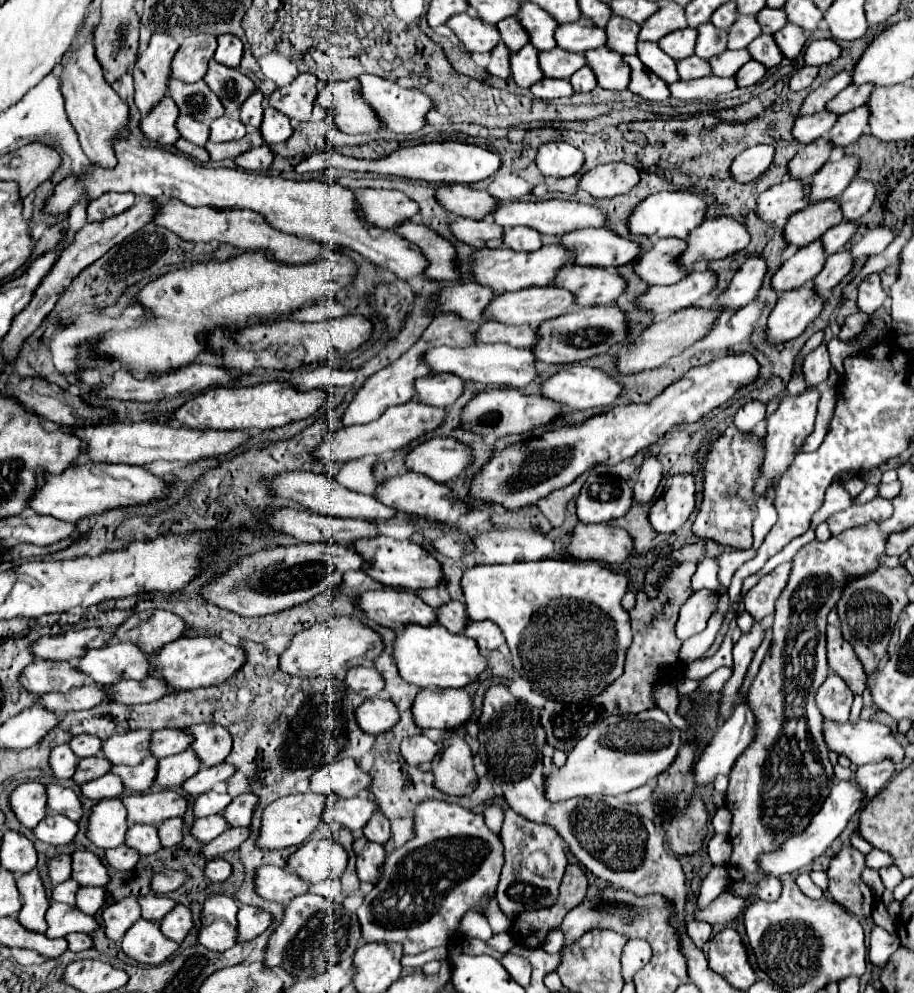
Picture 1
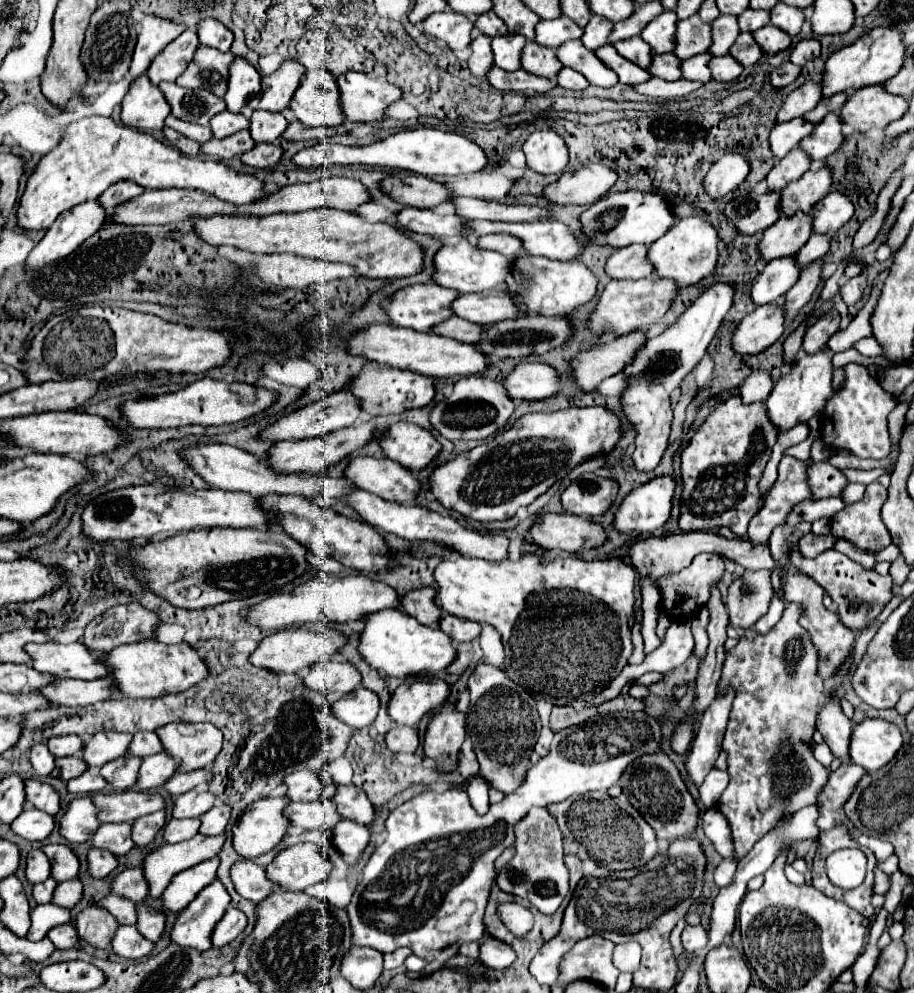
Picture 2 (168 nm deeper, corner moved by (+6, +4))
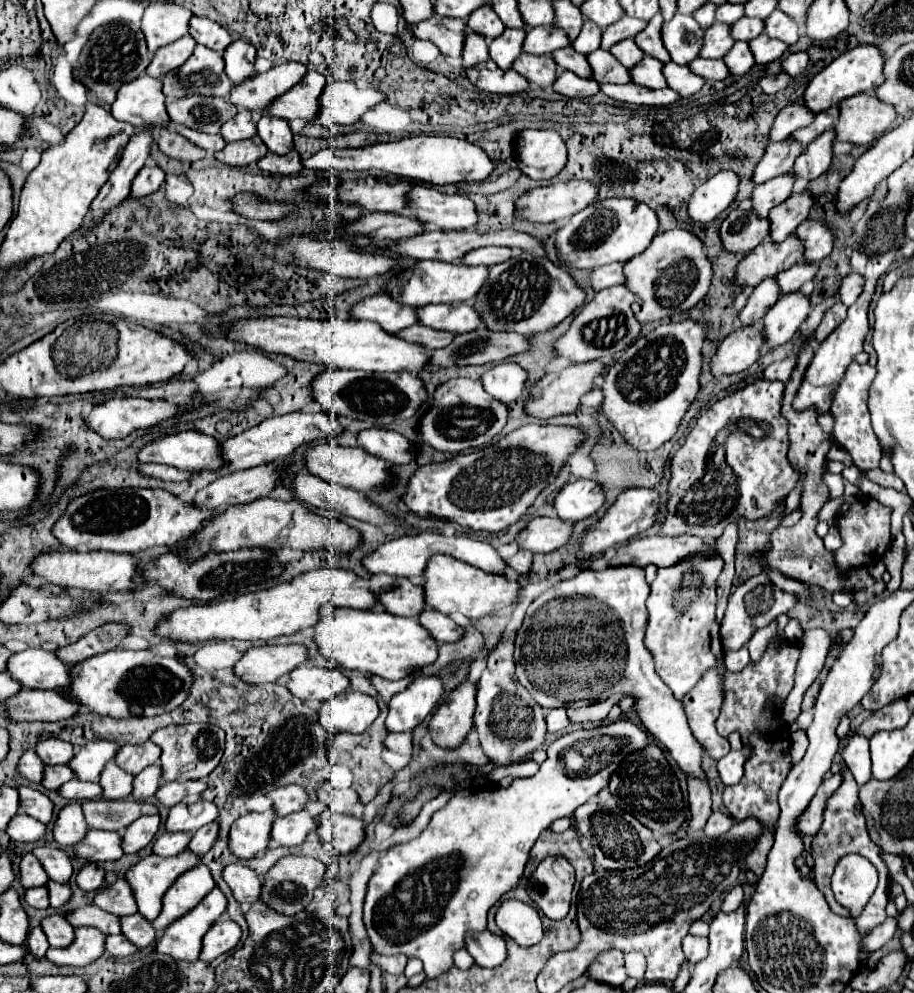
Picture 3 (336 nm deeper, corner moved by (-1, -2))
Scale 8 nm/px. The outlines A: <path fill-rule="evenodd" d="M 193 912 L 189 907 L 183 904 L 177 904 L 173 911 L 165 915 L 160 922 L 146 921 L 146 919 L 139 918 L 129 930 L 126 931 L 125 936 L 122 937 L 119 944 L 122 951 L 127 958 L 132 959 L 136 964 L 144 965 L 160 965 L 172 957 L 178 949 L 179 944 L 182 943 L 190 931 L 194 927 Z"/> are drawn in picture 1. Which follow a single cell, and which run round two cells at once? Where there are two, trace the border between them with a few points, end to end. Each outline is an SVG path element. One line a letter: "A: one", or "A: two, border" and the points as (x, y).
A: two, border (160, 922), (160, 930), (178, 944)

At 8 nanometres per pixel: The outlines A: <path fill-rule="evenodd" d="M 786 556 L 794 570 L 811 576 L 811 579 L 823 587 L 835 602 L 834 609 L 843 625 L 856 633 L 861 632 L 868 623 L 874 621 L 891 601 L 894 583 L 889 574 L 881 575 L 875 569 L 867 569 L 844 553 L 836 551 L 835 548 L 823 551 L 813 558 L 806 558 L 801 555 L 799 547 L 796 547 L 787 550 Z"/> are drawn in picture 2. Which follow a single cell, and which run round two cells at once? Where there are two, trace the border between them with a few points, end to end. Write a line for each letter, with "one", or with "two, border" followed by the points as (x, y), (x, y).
A: one

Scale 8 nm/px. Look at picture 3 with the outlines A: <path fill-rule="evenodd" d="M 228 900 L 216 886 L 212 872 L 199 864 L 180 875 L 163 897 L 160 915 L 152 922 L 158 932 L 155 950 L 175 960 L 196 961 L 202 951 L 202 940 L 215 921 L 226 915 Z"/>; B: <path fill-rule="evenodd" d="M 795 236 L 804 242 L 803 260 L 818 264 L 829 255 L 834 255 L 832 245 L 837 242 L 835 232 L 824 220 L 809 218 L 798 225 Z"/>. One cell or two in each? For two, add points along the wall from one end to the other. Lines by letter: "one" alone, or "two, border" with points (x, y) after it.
A: two, border (217, 886), (214, 886), (188, 912), (177, 917), (159, 933)
B: one

